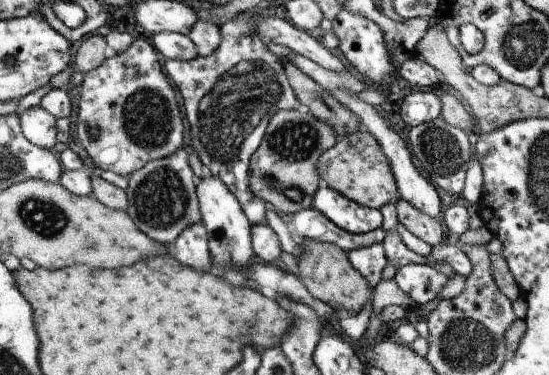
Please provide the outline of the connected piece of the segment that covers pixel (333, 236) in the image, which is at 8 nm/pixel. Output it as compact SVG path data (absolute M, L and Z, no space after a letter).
M313 206L304 211L293 213L287 227L293 237L298 240L331 243L331 245L337 245L339 249L343 249L347 253L355 249L377 245L382 243L385 238L385 229L383 229L383 226L361 235L347 233L337 227L337 225L334 225Z

